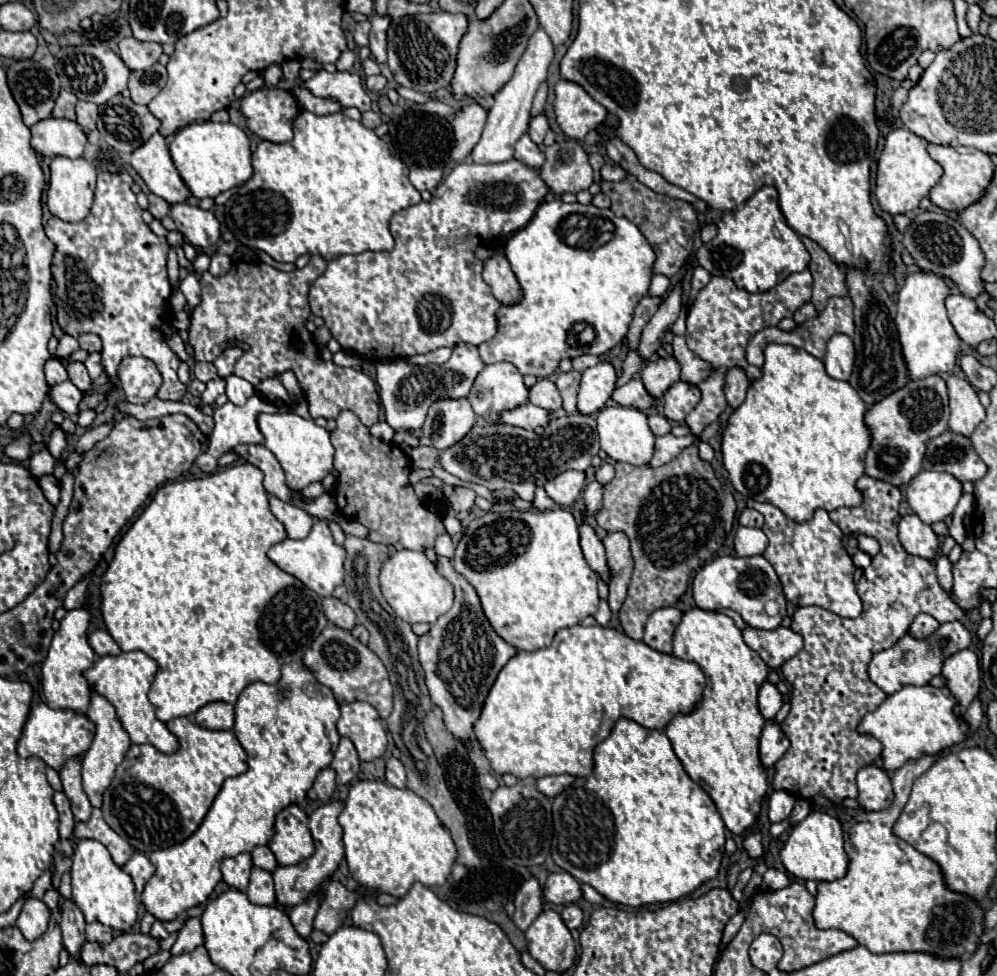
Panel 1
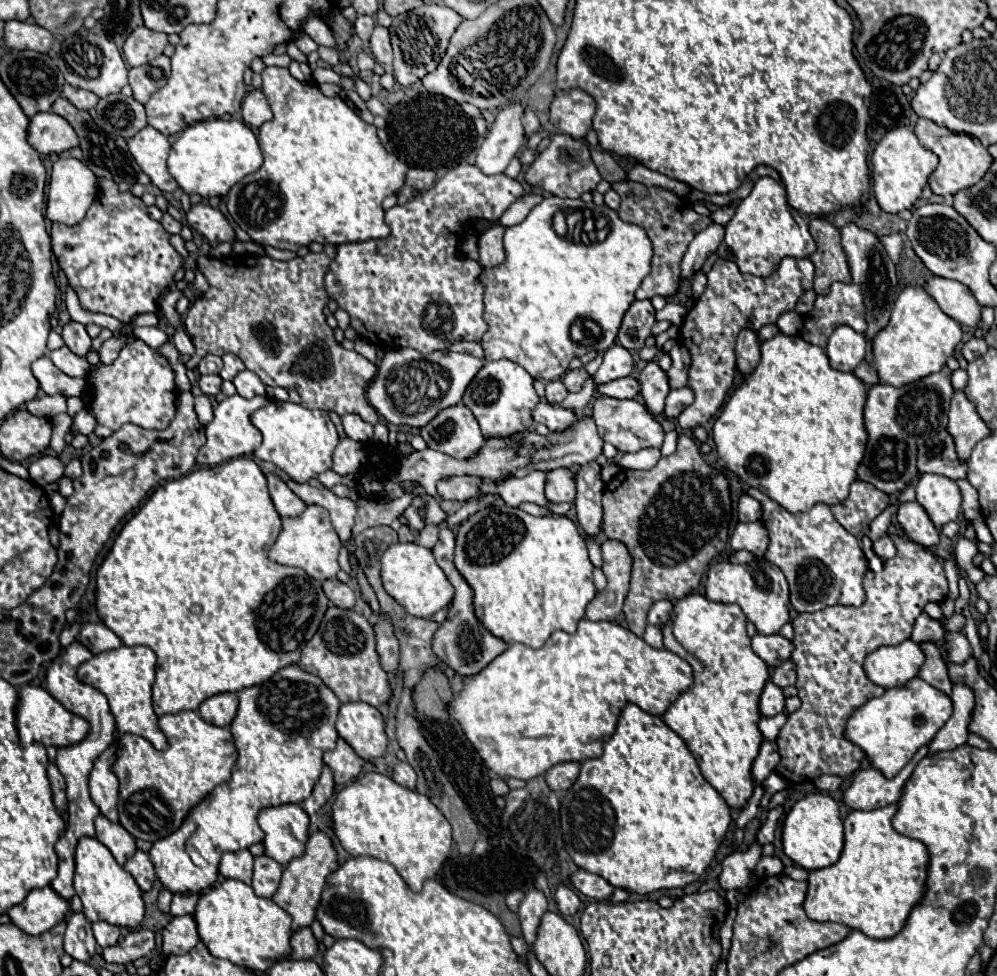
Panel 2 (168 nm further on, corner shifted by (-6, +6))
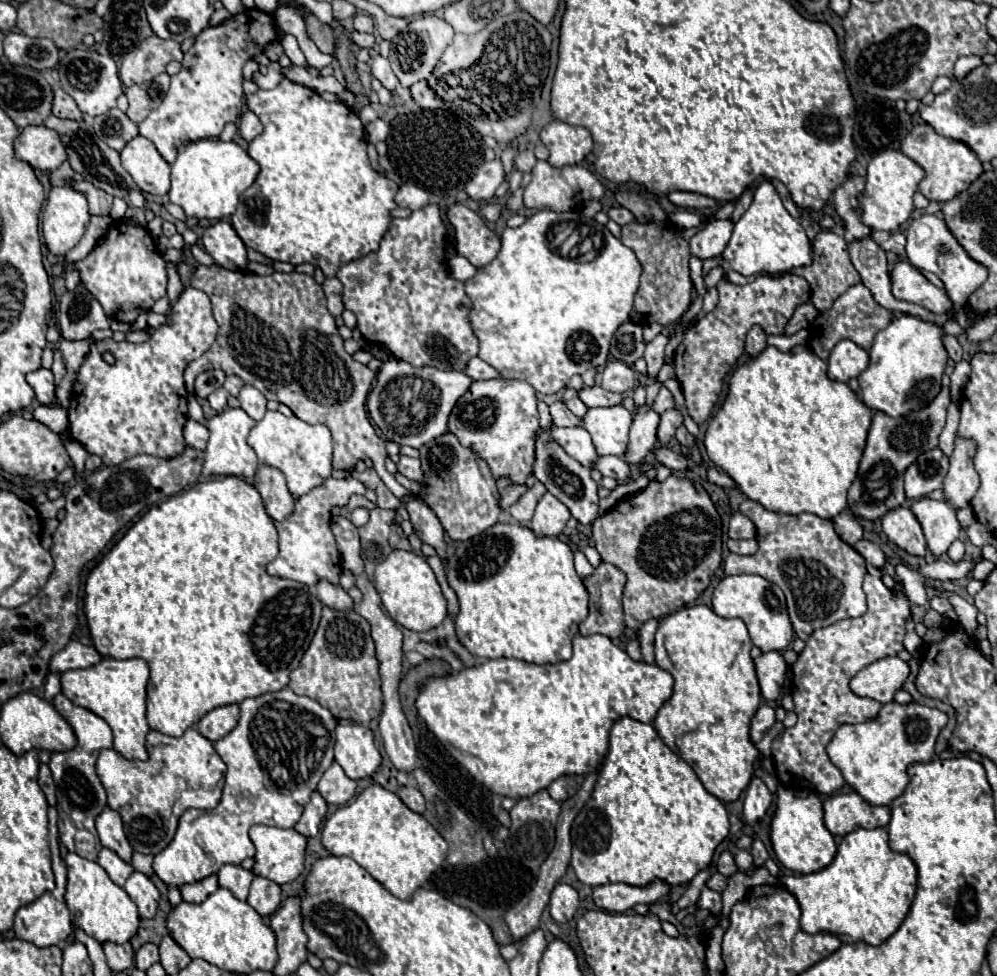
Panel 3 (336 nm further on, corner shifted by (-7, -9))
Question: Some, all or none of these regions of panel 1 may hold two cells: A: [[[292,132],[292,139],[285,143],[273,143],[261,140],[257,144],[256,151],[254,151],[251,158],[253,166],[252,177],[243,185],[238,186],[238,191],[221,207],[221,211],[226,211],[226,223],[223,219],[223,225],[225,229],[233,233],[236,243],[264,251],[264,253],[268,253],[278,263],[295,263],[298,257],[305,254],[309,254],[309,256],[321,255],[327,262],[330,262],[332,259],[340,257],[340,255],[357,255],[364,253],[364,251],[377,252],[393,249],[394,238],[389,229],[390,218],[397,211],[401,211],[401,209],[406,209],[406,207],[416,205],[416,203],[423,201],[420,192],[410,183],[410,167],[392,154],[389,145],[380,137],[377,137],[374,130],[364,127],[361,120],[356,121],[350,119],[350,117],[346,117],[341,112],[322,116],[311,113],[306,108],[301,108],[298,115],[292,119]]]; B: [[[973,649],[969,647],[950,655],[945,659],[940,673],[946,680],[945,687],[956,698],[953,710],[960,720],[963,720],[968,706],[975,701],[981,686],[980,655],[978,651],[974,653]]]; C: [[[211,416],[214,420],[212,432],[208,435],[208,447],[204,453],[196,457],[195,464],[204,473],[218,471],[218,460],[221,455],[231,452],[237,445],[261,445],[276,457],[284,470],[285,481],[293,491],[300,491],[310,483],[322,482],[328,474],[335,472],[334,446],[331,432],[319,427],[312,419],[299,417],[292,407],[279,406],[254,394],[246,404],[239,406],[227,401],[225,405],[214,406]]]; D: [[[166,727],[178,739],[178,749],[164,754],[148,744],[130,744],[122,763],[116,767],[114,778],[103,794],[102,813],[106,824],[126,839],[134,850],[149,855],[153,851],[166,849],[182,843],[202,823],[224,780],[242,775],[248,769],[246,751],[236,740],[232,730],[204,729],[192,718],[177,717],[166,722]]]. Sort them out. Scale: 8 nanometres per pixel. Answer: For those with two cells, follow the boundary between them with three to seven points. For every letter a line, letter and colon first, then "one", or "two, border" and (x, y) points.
A: one
B: one
C: two, border (291, 411), (262, 413), (256, 419), (257, 428), (263, 437), (263, 444)
D: one

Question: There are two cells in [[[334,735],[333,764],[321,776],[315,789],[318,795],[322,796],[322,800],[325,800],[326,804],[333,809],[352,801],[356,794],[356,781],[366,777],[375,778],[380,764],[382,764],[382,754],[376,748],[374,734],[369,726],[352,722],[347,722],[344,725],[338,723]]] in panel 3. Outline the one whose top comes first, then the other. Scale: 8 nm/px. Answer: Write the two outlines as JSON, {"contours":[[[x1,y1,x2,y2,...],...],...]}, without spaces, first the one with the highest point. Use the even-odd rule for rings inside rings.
{"contours":[[[352,722,338,723,334,735,334,761,346,776,354,781,375,778,382,764,382,754,376,748,370,727]],[[333,761,330,768,321,776,315,791,328,806,335,809,352,801,356,794,356,786,356,781,349,779,343,768]]]}

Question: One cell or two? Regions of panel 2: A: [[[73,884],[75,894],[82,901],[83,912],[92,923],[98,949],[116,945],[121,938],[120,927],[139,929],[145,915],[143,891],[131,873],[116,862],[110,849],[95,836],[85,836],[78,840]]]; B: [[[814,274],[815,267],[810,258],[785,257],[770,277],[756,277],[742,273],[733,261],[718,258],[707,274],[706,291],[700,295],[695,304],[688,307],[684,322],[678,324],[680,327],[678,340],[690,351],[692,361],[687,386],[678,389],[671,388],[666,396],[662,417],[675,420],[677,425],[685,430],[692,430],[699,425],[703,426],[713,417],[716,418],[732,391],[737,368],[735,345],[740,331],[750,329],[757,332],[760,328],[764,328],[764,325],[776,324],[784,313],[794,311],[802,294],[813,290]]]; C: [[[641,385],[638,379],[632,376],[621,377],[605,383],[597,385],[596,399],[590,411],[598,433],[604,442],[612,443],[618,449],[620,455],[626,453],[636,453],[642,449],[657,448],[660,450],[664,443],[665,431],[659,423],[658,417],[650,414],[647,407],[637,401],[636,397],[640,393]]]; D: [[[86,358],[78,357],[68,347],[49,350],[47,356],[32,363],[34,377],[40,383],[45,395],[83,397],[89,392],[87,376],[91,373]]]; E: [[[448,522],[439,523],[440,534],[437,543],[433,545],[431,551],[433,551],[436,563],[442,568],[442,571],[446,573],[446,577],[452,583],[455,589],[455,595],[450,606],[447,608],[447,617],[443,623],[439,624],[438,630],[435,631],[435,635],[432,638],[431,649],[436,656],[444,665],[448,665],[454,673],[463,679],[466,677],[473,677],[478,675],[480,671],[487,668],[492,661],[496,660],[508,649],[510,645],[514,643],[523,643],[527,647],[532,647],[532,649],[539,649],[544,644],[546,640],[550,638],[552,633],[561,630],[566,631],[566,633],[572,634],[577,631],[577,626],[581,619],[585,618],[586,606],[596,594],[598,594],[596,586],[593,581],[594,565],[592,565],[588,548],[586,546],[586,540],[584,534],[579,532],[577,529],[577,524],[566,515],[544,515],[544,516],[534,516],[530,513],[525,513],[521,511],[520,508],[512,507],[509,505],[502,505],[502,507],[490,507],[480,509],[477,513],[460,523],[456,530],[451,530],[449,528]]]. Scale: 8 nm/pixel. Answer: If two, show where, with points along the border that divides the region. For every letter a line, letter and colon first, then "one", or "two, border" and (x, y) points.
A: two, border (92, 924), (98, 920), (105, 920), (119, 928)
B: two, border (686, 386), (693, 392), (693, 401), (676, 420)
C: two, border (598, 395), (616, 398), (634, 399)
D: two, border (47, 356), (61, 371), (71, 376), (86, 377)
E: two, border (455, 530), (453, 562), (455, 568), (472, 589), (475, 615), (508, 646)

